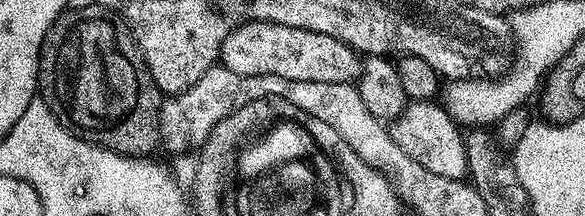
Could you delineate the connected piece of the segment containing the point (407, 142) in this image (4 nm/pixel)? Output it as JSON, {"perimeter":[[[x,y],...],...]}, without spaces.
{"perimeter":[[[426,99],[409,102],[400,115],[391,120],[390,130],[397,145],[409,157],[414,157],[414,161],[430,169],[430,173],[451,179],[464,179],[469,174],[465,136],[439,102]]]}

